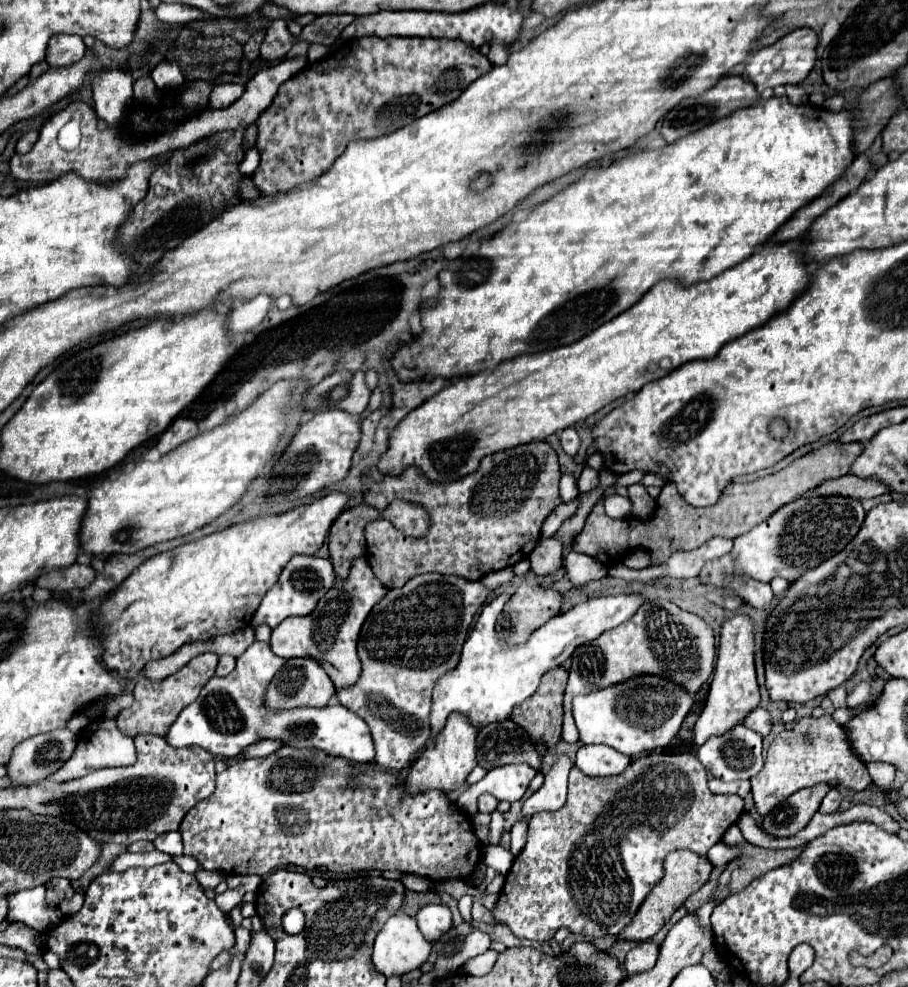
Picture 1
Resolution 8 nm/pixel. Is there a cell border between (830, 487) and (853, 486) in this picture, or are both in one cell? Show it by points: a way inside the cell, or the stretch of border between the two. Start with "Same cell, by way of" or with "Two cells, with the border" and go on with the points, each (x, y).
Same cell, by way of (841, 486)

